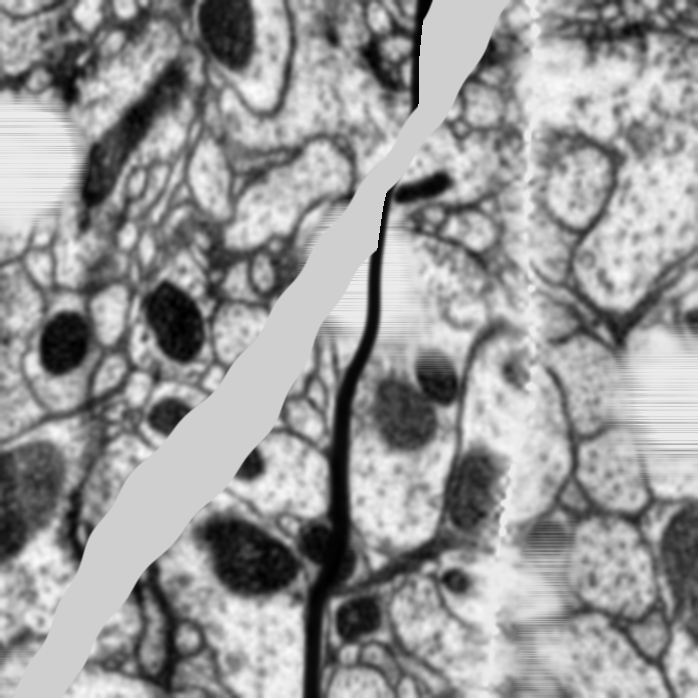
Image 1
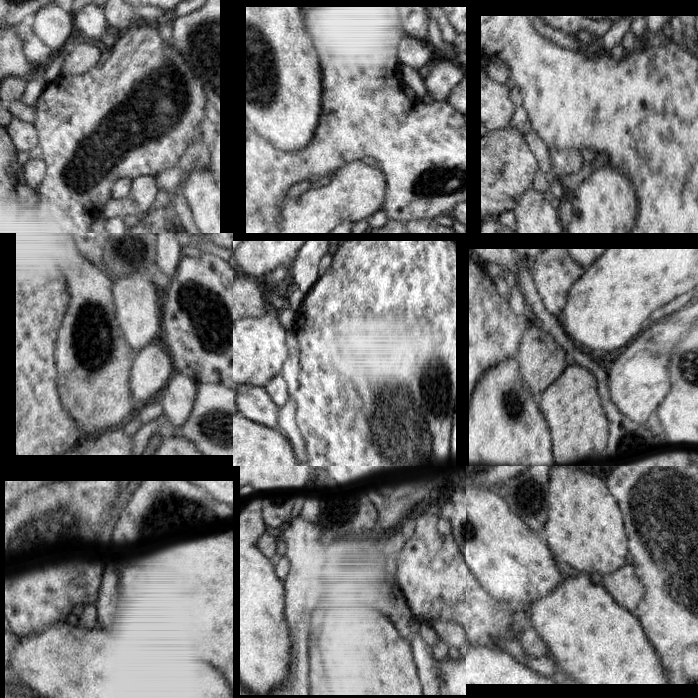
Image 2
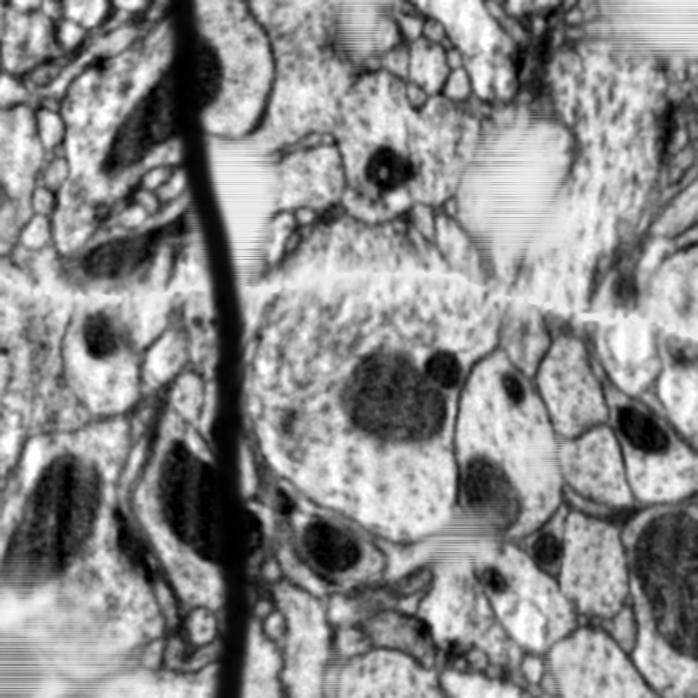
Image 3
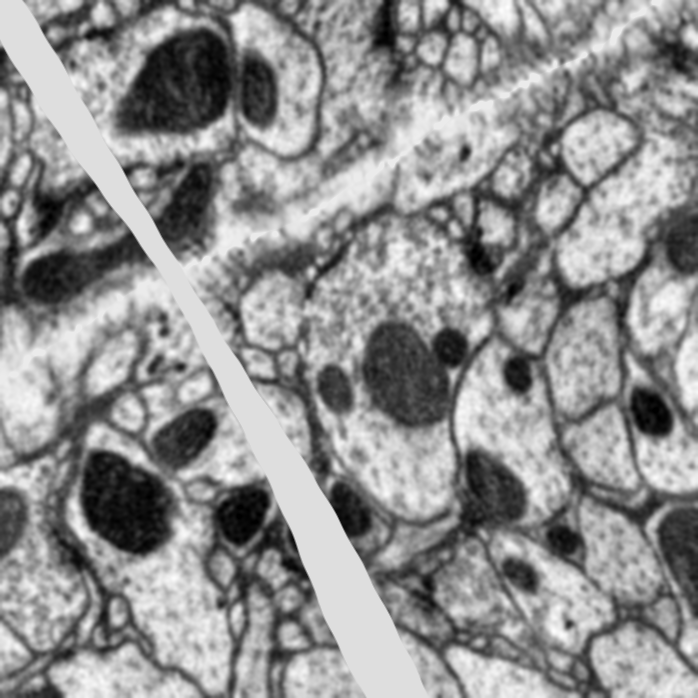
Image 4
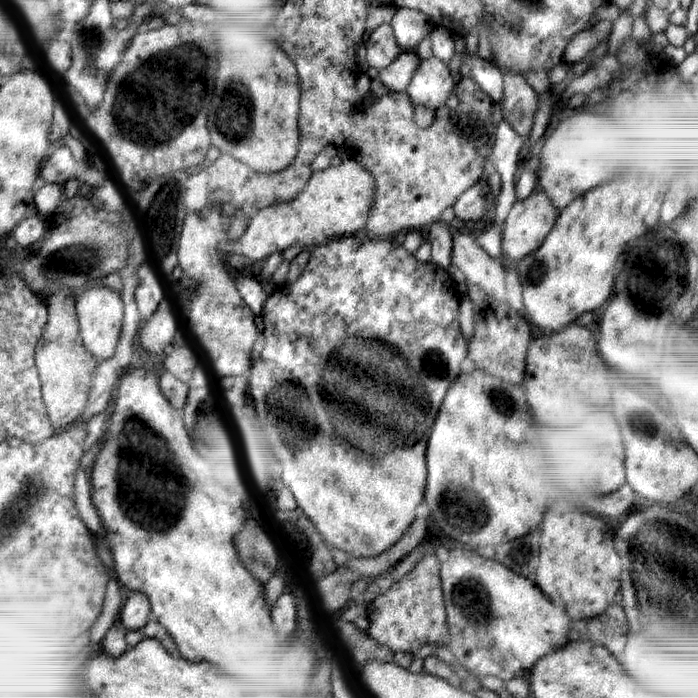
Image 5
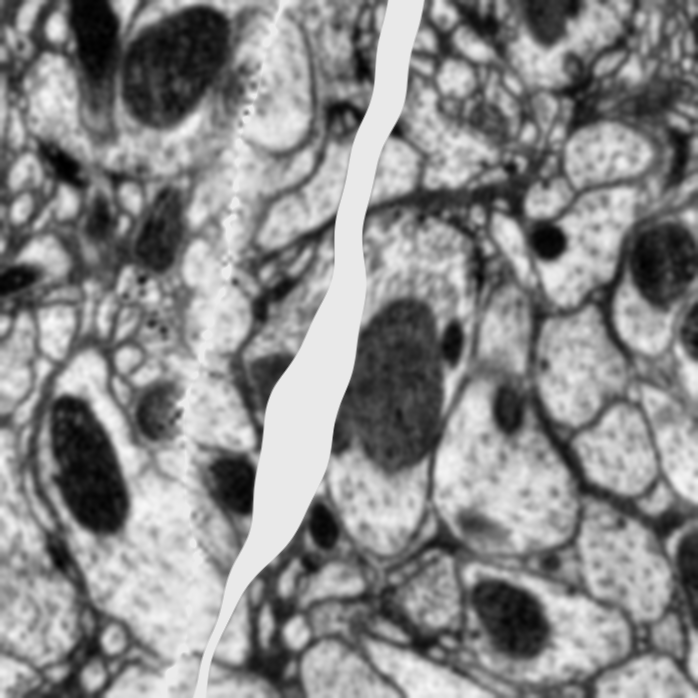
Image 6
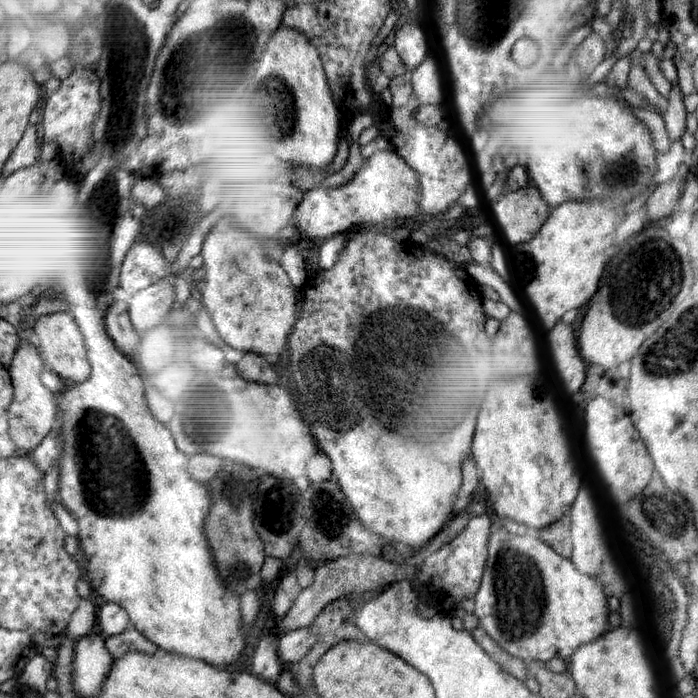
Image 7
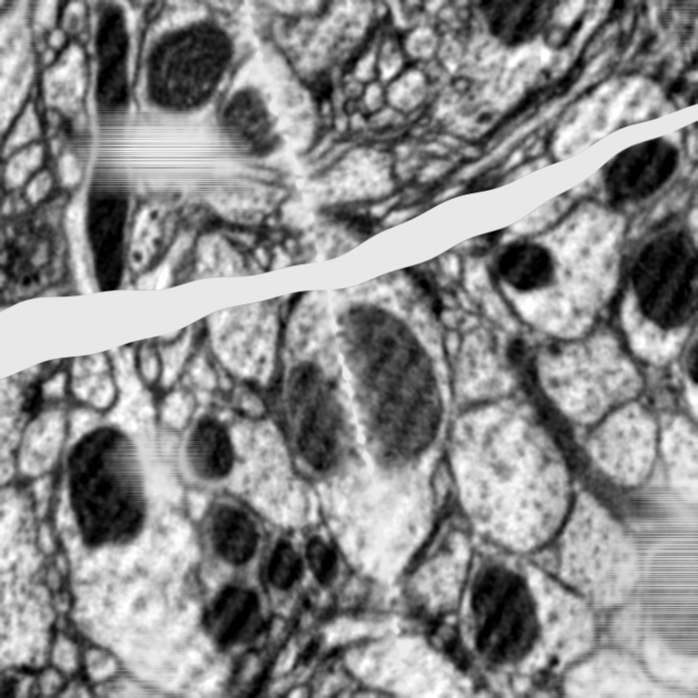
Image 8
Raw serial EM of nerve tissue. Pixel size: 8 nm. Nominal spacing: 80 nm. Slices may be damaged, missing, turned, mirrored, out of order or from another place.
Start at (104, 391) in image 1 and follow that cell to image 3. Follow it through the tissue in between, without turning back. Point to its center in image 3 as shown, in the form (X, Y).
(165, 359)

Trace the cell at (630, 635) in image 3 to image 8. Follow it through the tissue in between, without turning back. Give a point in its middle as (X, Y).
(627, 626)

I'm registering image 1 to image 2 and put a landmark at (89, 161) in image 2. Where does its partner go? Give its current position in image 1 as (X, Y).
(107, 157)

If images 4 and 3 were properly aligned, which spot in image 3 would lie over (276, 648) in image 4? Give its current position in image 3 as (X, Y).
(327, 658)

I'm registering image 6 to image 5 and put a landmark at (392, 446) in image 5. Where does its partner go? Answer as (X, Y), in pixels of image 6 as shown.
(404, 455)

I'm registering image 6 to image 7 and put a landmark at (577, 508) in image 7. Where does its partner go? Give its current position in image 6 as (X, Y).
(580, 539)

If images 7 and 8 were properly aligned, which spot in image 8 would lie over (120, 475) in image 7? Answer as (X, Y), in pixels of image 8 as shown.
(124, 505)

